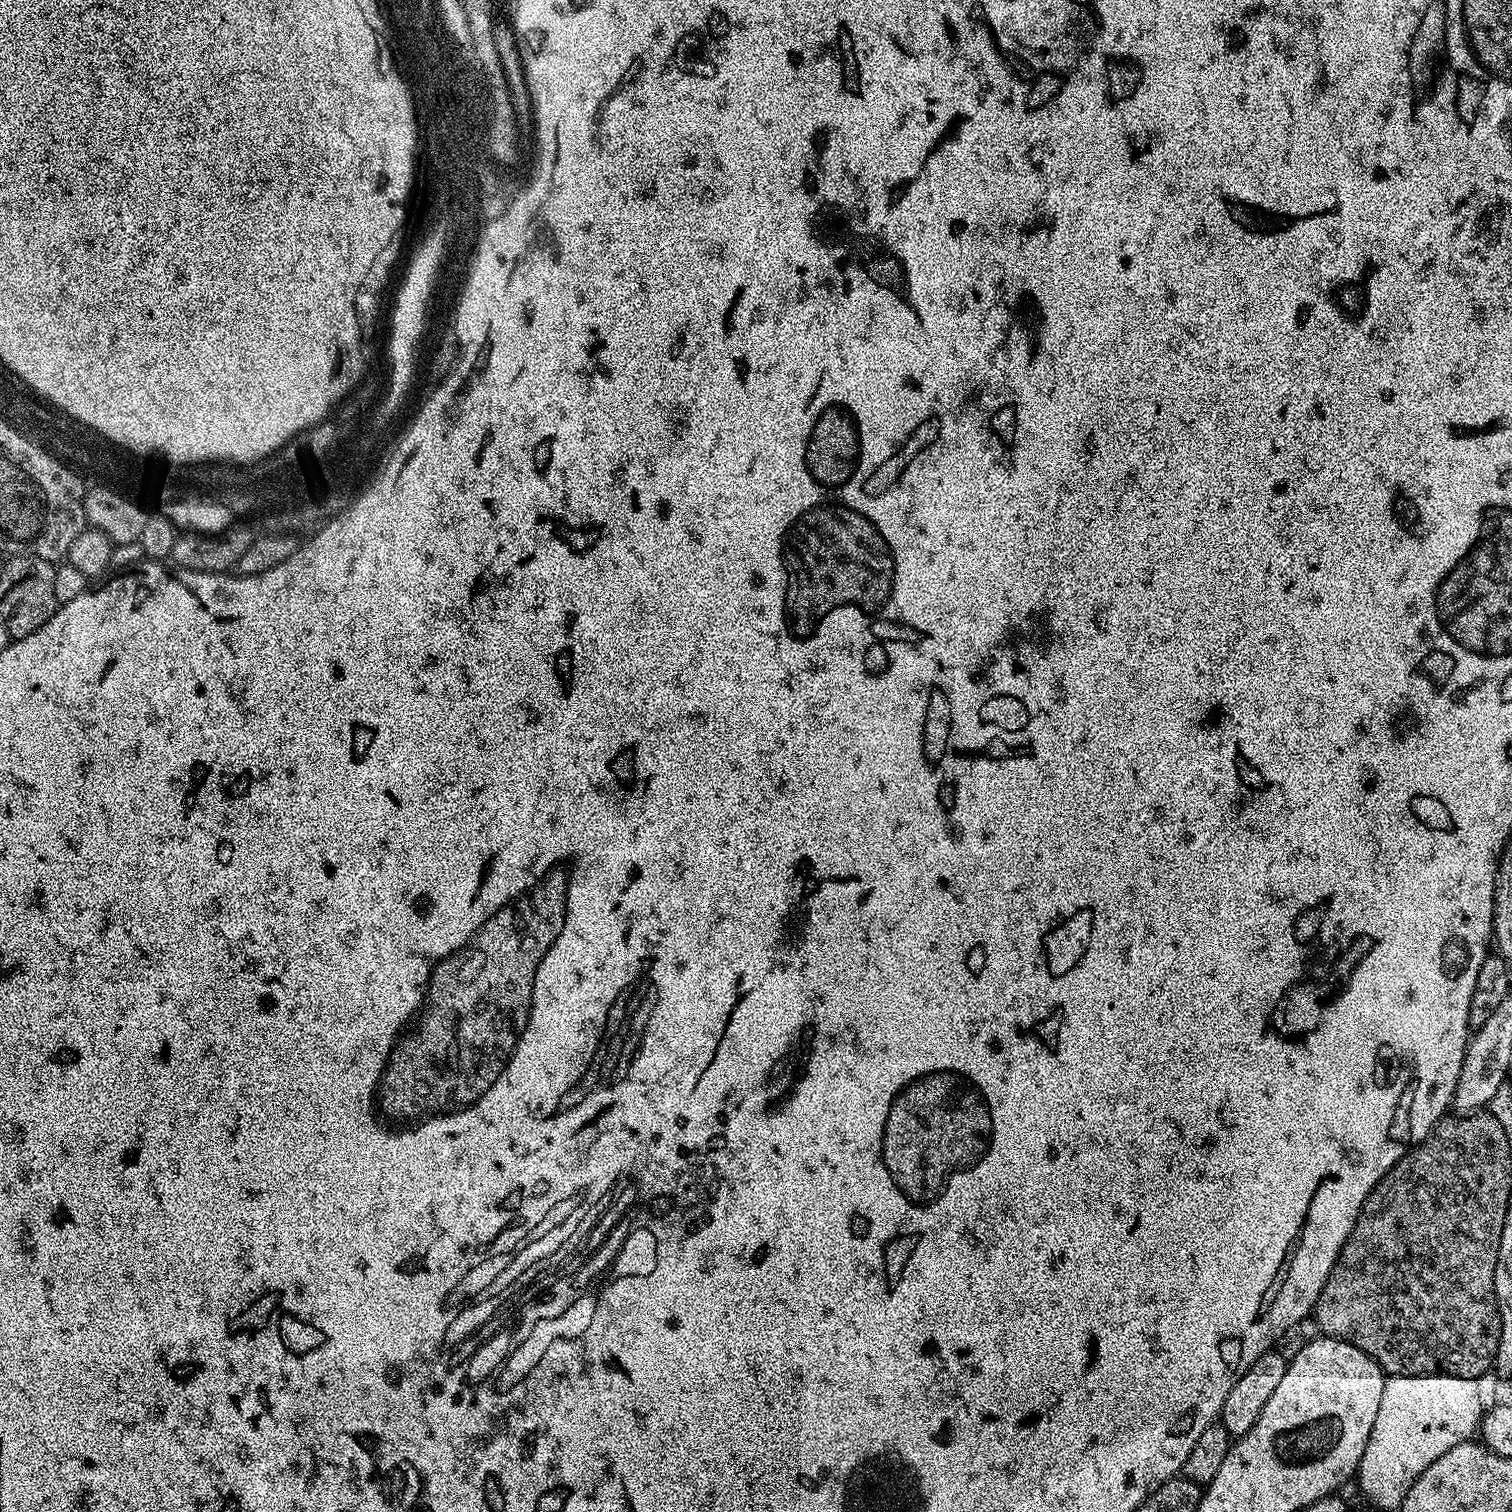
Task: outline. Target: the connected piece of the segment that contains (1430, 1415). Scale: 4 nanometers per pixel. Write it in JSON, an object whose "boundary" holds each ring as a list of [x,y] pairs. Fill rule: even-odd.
{"boundary":[[[1388,1376],[1384,1381],[1384,1389],[1382,1390],[1382,1402],[1378,1405],[1378,1414],[1374,1418],[1374,1427],[1370,1429],[1370,1438],[1366,1442],[1366,1450],[1362,1450],[1362,1462],[1358,1473],[1358,1481],[1363,1499],[1370,1500],[1378,1508],[1399,1509],[1402,1498],[1406,1498],[1406,1490],[1410,1490],[1410,1486],[1414,1486],[1414,1482],[1422,1474],[1422,1470],[1426,1470],[1426,1466],[1430,1466],[1430,1462],[1438,1462],[1438,1458],[1442,1458],[1442,1454],[1446,1454],[1446,1450],[1454,1450],[1454,1446],[1458,1446],[1463,1440],[1472,1440],[1477,1435],[1480,1427],[1480,1421],[1486,1411],[1486,1403],[1480,1397],[1479,1383],[1470,1378],[1462,1378],[1461,1376]]]}

